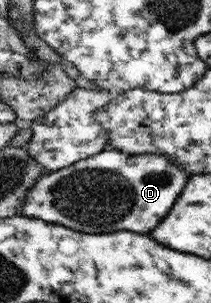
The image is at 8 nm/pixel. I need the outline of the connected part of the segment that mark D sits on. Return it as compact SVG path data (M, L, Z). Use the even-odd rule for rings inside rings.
M108 148L98 155L71 164L70 167L46 172L29 188L27 200L23 202L19 214L92 234L130 231L148 235L170 214L188 182L189 172L167 156L133 155Z

